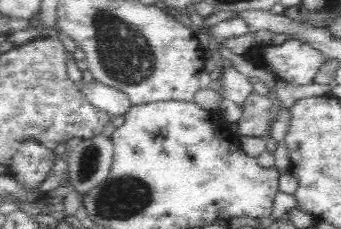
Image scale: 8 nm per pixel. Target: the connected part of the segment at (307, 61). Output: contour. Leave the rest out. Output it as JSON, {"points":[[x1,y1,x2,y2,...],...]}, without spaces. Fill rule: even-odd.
{"points":[[294,38,264,49,255,45,247,56,246,60,256,68,294,85,312,85,314,77,325,61,322,53,316,48]]}

